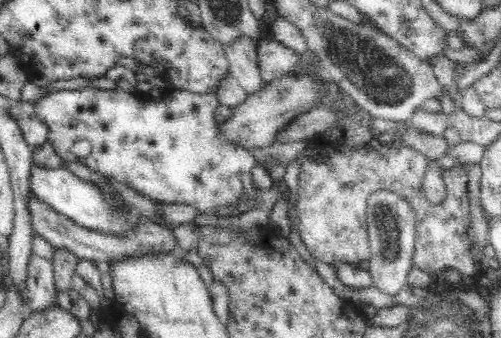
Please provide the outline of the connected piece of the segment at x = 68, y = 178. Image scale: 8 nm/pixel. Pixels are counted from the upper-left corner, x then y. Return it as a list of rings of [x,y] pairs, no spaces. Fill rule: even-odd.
[[[33,162],[29,180],[33,196],[88,229],[106,231],[106,233],[123,233],[138,218],[136,214],[123,216],[121,212],[113,212],[115,204],[105,194],[92,184],[84,183],[66,167],[55,169]]]

